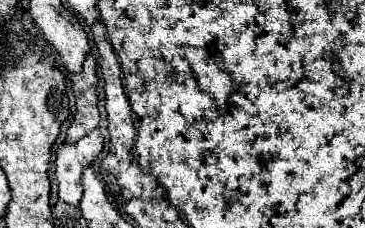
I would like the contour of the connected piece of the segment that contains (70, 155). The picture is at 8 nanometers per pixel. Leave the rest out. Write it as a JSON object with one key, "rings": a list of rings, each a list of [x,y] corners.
{"rings":[[[93,129],[75,145],[61,145],[57,151],[57,181],[59,181],[59,199],[77,205],[81,201],[81,173],[89,167],[103,149],[103,137],[99,129]]]}

